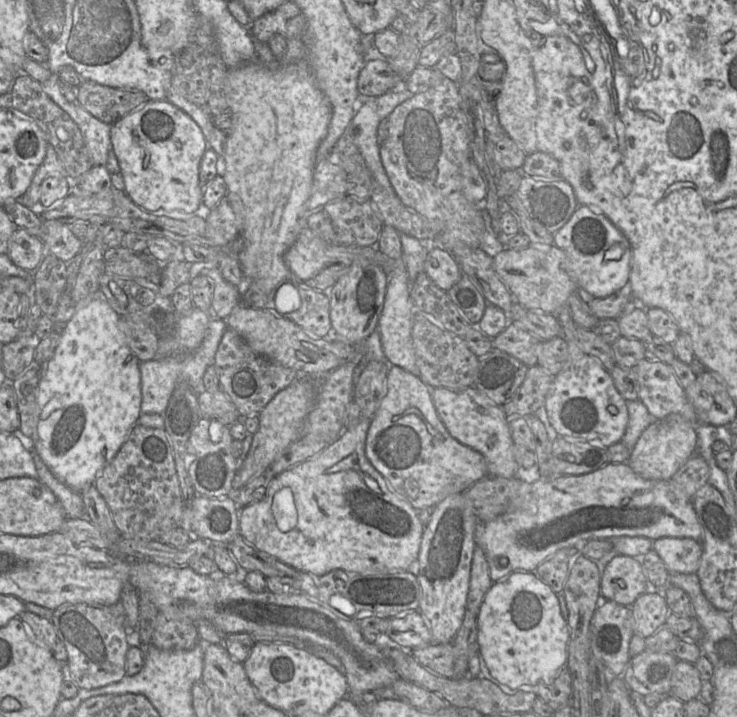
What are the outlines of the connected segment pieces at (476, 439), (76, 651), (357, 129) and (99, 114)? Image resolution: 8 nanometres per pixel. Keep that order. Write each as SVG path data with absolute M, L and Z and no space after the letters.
M473 387L461 391L430 388L436 412L450 435L460 443L478 451L485 458L488 475L514 478L519 464L514 458L509 418L501 406Z
M63 604L53 610L51 621L68 654L70 680L80 689L100 688L125 677L128 631L108 611L100 606Z
M399 86L398 89L393 89L384 95L362 99L359 102L355 115L352 117L344 132L344 136L348 136L350 141L360 151L370 173L372 183L375 182L389 196L396 196L396 194L390 184L380 159L380 144L377 142L377 129L381 121L388 117L399 104L414 95L414 93L405 89L404 86Z
M83 80L77 89L76 103L95 118L112 125L148 99L139 90L116 89Z

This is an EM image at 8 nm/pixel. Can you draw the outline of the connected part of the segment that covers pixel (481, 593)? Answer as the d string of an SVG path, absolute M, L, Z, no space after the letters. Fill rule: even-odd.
M476 547L472 558L466 612L479 613L483 600L492 584L490 568L485 554L482 549Z

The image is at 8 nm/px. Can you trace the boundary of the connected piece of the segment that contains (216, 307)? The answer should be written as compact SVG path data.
M218 268L202 269L199 275L207 276L213 281L213 294L207 311L209 318L226 320L233 309L243 303L238 289L222 277Z

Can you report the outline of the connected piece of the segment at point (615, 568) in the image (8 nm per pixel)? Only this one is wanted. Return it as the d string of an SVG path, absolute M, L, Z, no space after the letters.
M619 554L609 561L604 573L601 573L598 606L607 602L631 606L645 593L648 582L637 558Z

